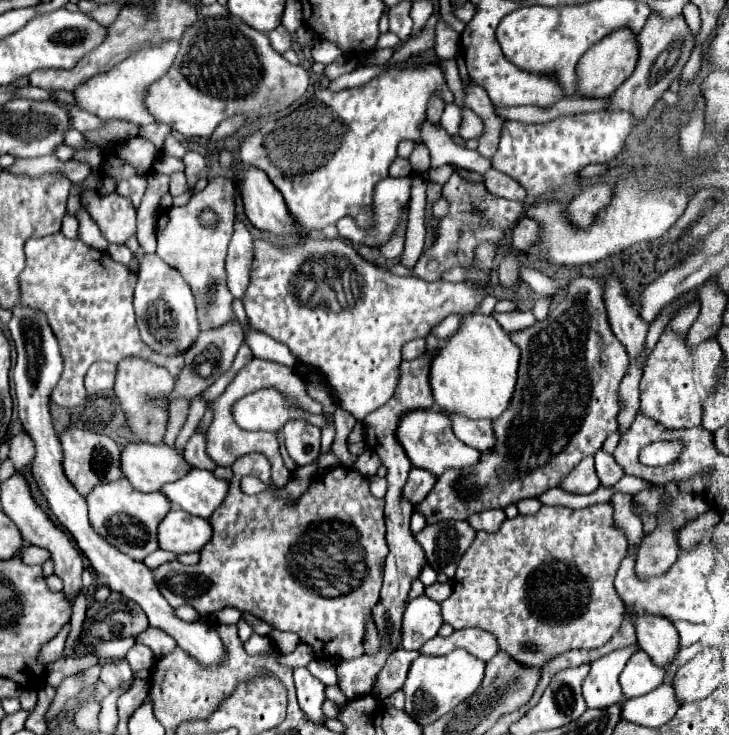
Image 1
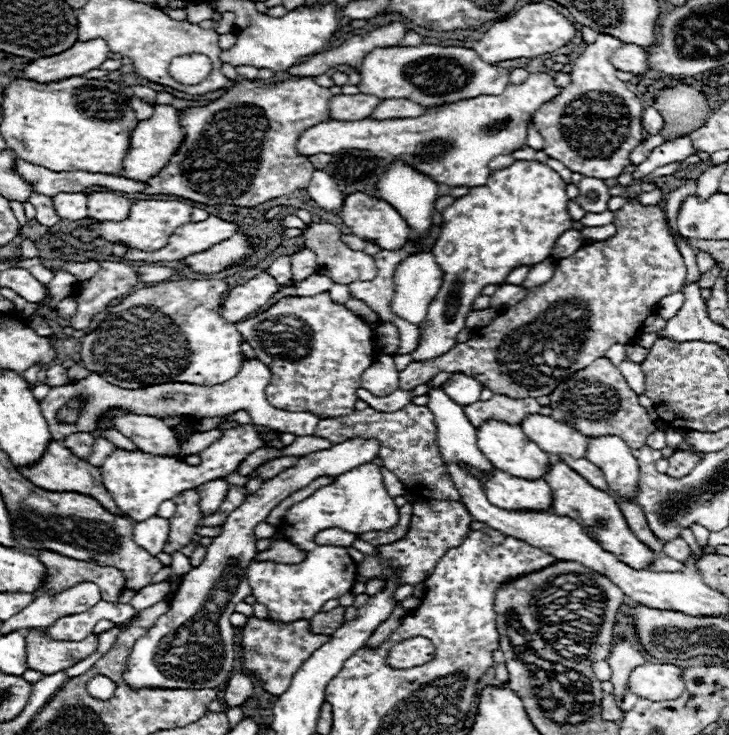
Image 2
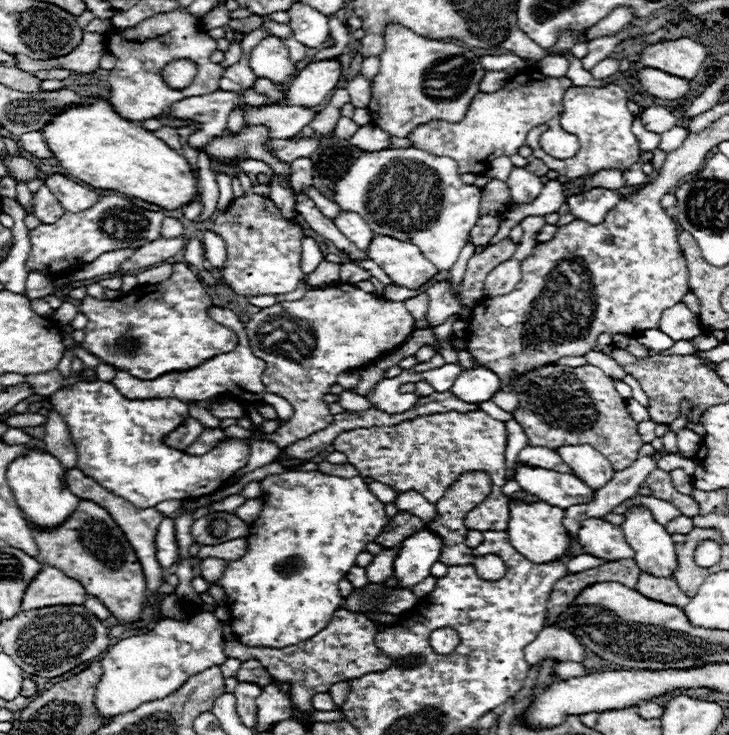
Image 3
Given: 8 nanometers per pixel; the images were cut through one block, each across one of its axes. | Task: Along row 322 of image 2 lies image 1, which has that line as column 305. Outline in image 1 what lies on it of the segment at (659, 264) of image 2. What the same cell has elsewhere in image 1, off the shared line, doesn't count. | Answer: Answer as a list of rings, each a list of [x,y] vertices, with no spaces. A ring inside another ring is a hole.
[[[254,452],[238,458],[232,464],[232,488],[224,504],[210,516],[214,528],[212,540],[202,548],[200,562],[184,566],[178,560],[154,568],[156,584],[172,608],[188,604],[198,614],[214,614],[220,608],[234,606],[248,612],[278,630],[290,630],[308,644],[316,658],[338,656],[342,660],[364,654],[364,622],[378,602],[382,588],[382,568],[388,556],[384,500],[374,498],[368,478],[354,468],[336,466],[312,478],[308,490],[294,502],[286,502],[274,494],[276,486],[270,478],[270,464],[264,454]],[[244,476],[256,476],[268,490],[248,496],[240,490]]]

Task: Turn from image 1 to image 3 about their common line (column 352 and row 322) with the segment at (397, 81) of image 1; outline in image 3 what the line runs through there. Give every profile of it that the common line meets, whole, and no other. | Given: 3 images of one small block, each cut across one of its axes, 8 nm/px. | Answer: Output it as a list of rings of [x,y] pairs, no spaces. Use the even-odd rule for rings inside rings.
[[[174,264],[174,272],[168,280],[160,284],[136,286],[136,290],[124,294],[118,300],[96,300],[92,296],[86,296],[78,306],[78,310],[88,318],[88,324],[84,328],[86,336],[80,346],[98,356],[104,364],[110,364],[116,370],[126,370],[142,380],[158,378],[164,372],[194,368],[196,364],[208,360],[208,356],[232,352],[236,348],[236,332],[212,320],[206,312],[208,306],[212,306],[212,300],[206,288],[200,284],[198,276],[186,264]]]

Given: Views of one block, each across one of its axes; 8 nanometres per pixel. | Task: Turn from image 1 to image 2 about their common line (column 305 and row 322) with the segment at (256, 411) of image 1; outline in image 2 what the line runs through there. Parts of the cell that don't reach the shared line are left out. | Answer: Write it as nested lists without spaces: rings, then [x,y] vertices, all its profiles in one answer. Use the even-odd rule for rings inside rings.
[[[420,252],[406,258],[396,268],[396,294],[392,298],[392,312],[412,324],[420,324],[426,316],[428,304],[442,286],[442,270],[432,252]]]

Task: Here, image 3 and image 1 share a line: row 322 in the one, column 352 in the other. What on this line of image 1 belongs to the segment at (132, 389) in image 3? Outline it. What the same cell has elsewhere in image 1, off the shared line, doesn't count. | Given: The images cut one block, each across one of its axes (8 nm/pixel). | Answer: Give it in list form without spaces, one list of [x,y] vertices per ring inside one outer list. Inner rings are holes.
[[[388,176],[380,180],[374,190],[374,212],[378,226],[372,228],[372,232],[364,232],[358,226],[350,226],[350,222],[346,222],[348,218],[342,218],[336,224],[338,236],[350,240],[352,244],[382,248],[396,234],[400,226],[402,214],[410,202],[410,188],[412,188],[410,176],[402,178]]]

